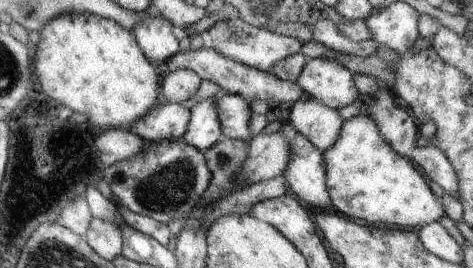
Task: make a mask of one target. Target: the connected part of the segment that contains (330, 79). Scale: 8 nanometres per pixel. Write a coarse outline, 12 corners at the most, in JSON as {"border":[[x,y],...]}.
{"border":[[309,58],[296,84],[334,110],[360,102],[353,72]]}

